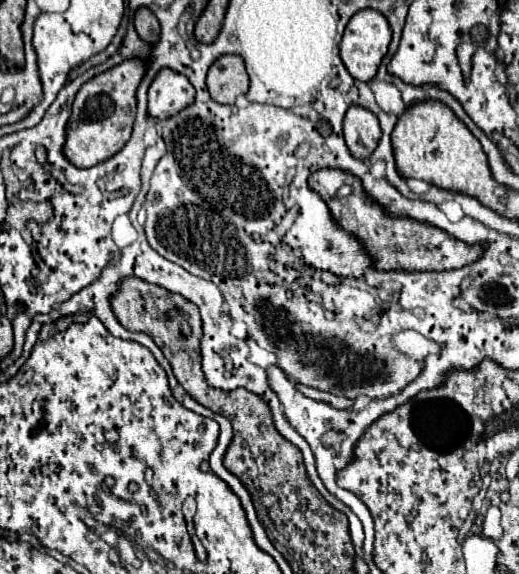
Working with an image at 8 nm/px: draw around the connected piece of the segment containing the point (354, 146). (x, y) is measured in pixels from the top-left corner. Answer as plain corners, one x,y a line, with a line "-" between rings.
350,107
343,120
343,135
350,153
360,161
368,161
380,143
382,131
378,119
368,109

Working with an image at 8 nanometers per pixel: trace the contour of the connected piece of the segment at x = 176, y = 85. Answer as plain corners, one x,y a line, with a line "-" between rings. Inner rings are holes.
162,69
148,89
148,113
156,119
168,119
194,103
192,83
170,69

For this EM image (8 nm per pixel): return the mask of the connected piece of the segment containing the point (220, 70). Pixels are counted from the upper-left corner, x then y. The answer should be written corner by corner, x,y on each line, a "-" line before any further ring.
222,55
216,59
206,77
208,93
216,103
234,105
238,95
248,93
248,73
238,55

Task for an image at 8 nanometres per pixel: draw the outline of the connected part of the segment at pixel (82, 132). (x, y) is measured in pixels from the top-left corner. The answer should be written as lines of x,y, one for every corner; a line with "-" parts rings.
132,57
122,61
120,65
96,75
86,81
76,93
76,101
72,105
72,117
66,127
66,145
64,155
76,167
92,167
100,161
116,155
132,135
132,125
136,117
136,89
148,71
150,61
142,57

